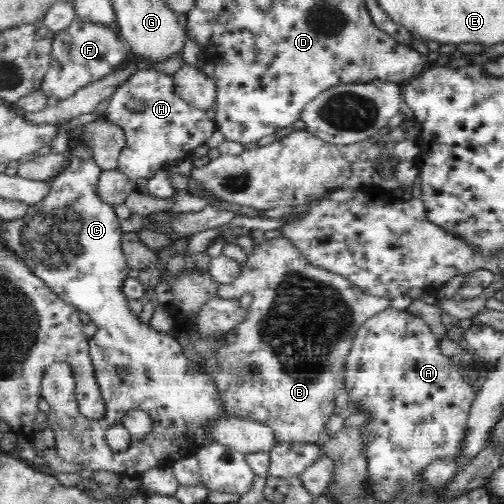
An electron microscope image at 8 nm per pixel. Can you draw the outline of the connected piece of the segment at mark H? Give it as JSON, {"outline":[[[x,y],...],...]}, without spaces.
{"outline":[[[142,69],[129,76],[110,96],[104,118],[118,124],[126,133],[126,144],[118,158],[118,169],[131,181],[137,178],[152,178],[152,175],[169,163],[192,158],[194,148],[205,144],[217,130],[216,123],[208,118],[204,109],[186,102],[176,94],[172,75],[156,69]]]}

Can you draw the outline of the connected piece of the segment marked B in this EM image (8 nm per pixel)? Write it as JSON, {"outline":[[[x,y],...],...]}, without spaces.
{"outline":[[[276,237],[270,239],[262,239],[262,242],[256,246],[256,250],[252,252],[256,254],[256,258],[248,258],[244,272],[236,278],[233,283],[220,284],[216,295],[224,299],[239,299],[243,294],[250,292],[253,294],[251,305],[248,308],[248,316],[244,316],[244,320],[229,330],[224,335],[224,346],[220,346],[217,352],[210,359],[205,360],[205,371],[208,375],[212,376],[212,382],[220,397],[222,403],[222,412],[229,417],[248,418],[270,426],[274,430],[276,442],[278,443],[318,443],[323,445],[330,436],[327,436],[327,425],[331,418],[336,414],[336,399],[338,398],[341,390],[344,389],[344,376],[345,376],[345,360],[348,353],[351,351],[354,337],[356,336],[357,329],[364,324],[371,316],[377,312],[382,312],[385,308],[390,308],[390,299],[372,296],[371,293],[366,293],[358,285],[351,284],[349,277],[344,276],[342,273],[332,272],[330,269],[324,268],[322,265],[316,265],[312,261],[306,259],[306,255],[302,249],[298,249],[291,240],[284,237]]]}

